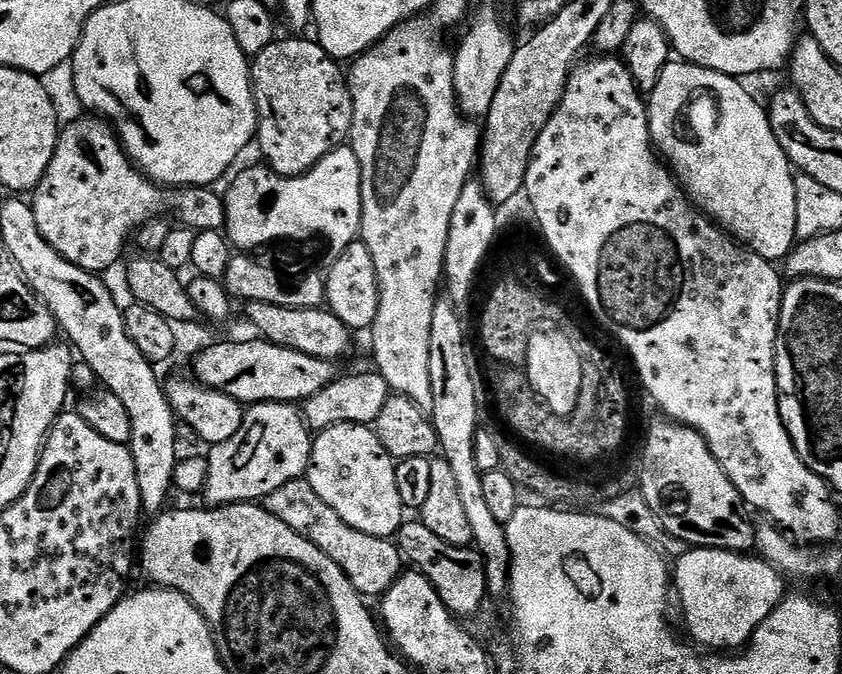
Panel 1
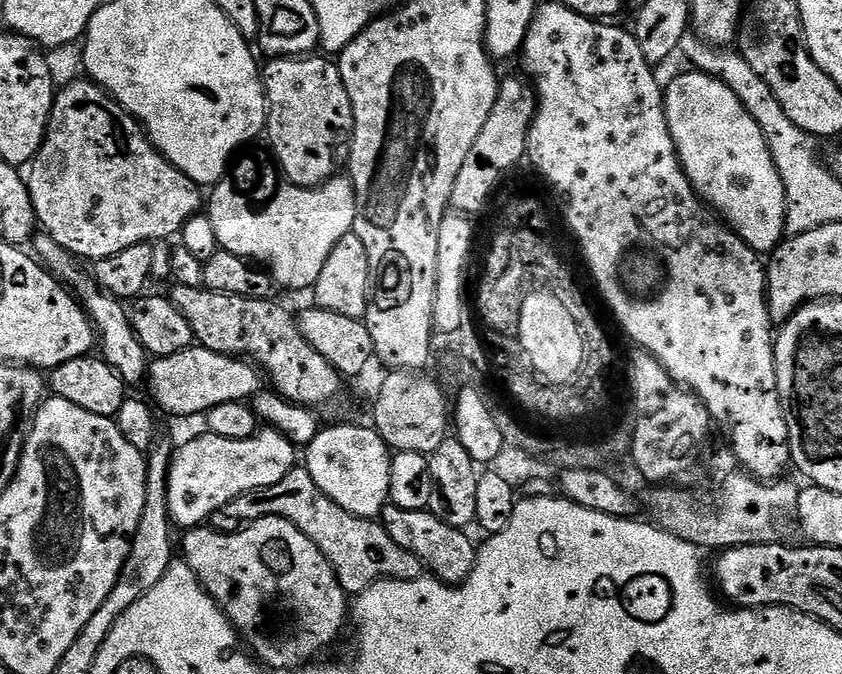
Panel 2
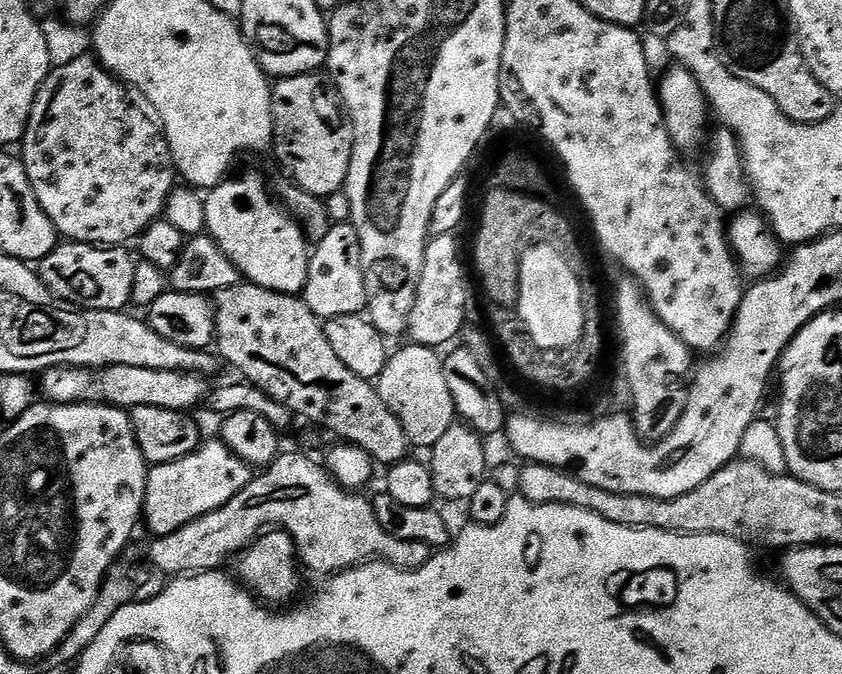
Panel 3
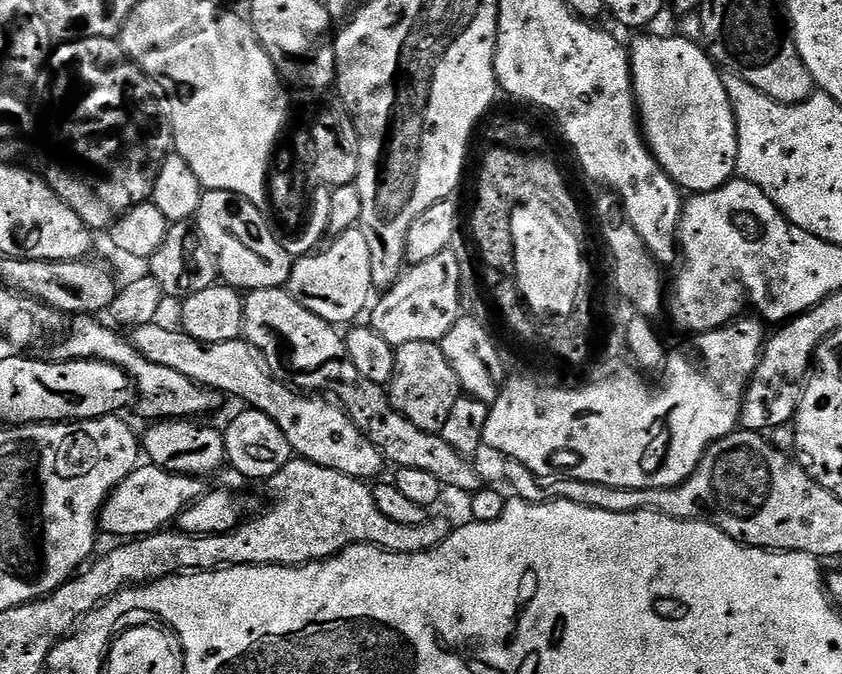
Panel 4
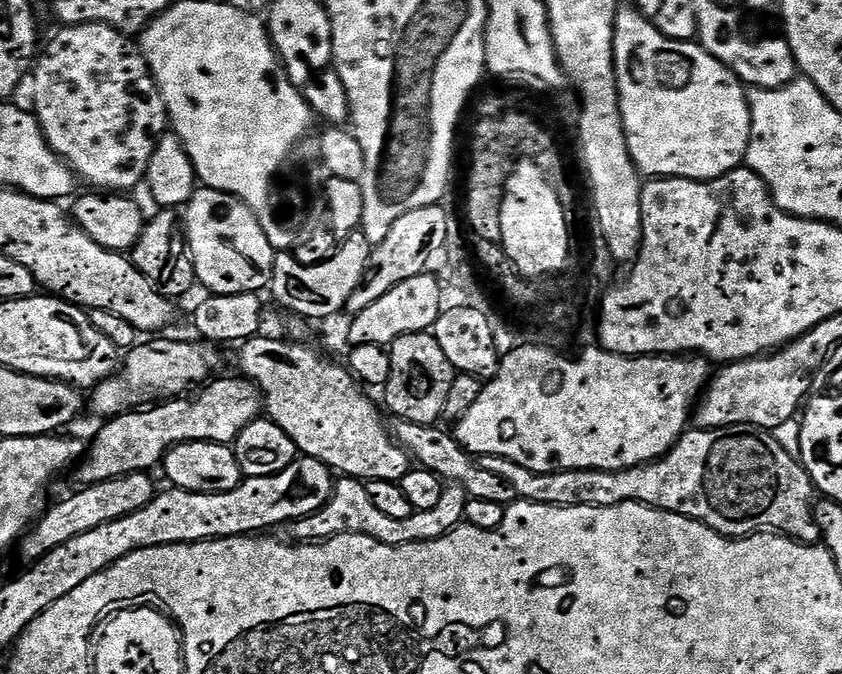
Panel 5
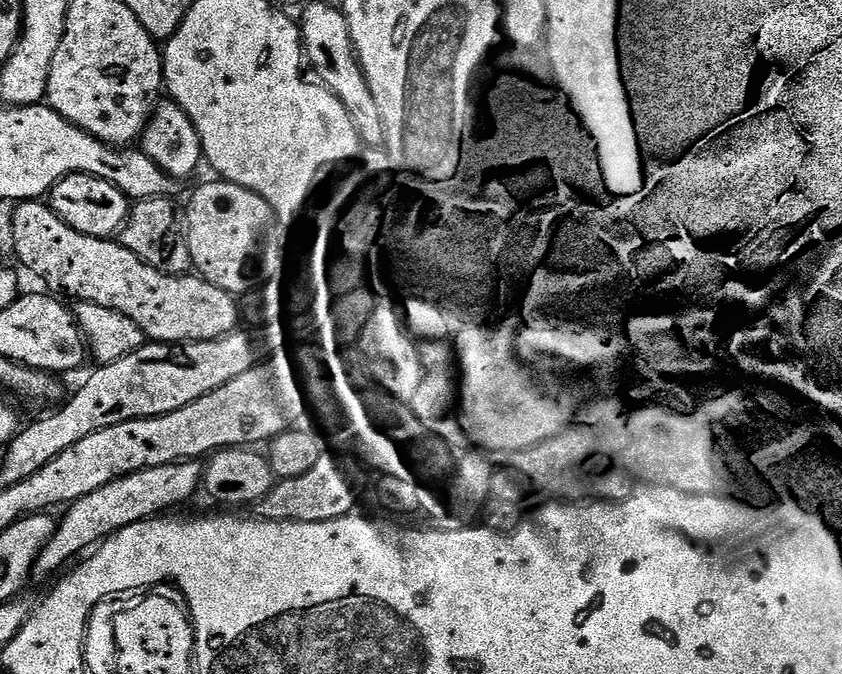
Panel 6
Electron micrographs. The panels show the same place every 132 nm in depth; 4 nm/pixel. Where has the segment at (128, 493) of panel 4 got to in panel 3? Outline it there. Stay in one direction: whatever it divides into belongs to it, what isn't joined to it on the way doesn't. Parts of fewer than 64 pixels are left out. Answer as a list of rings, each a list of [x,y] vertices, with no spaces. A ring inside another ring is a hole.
[[[205,439],[186,458],[149,467],[143,519],[146,524],[148,520],[153,537],[174,534],[174,530],[182,530],[186,522],[194,522],[194,518],[202,518],[202,514],[210,514],[226,506],[234,494],[241,492],[251,482],[253,475],[253,469],[248,463],[235,456],[223,440]]]

